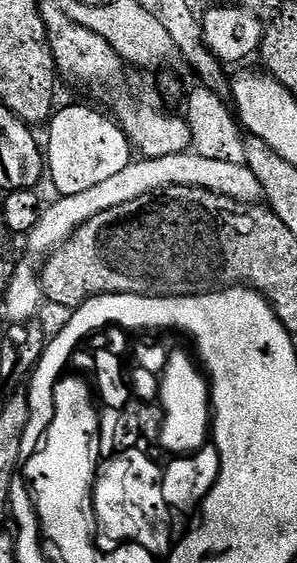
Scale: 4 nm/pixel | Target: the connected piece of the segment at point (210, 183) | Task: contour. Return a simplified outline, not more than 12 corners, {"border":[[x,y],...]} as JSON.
{"border":[[194,151],[132,159],[125,171],[48,204],[26,234],[46,258],[95,215],[173,187],[254,205],[246,165]]}

